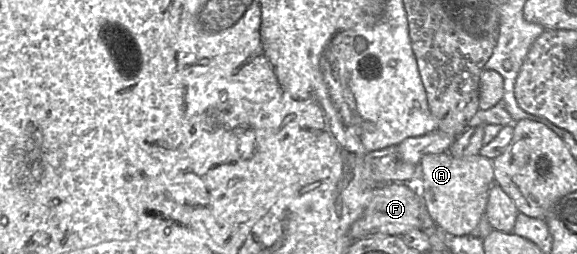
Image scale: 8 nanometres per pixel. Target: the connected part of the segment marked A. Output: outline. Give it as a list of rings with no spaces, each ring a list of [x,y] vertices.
[[[443,152],[425,155],[420,168],[421,182],[415,187],[432,219],[447,235],[470,235],[486,214],[489,192],[495,183],[493,160],[481,155],[455,158],[449,152]]]

